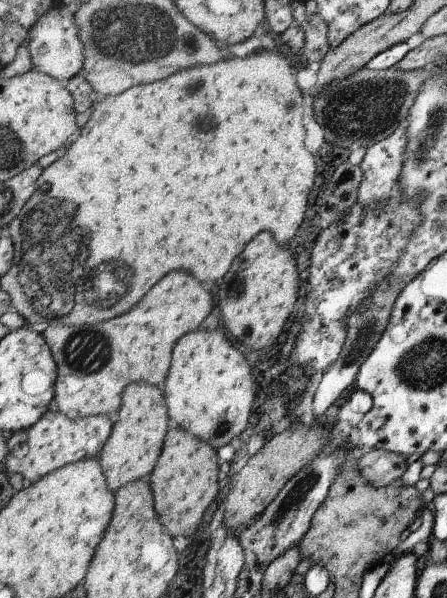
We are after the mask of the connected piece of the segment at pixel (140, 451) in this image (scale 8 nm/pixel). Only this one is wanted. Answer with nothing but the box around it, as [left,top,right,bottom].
[101,383,168,493]

